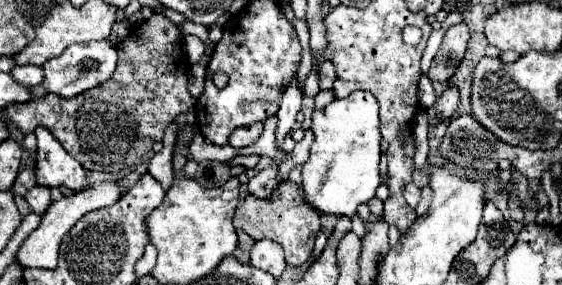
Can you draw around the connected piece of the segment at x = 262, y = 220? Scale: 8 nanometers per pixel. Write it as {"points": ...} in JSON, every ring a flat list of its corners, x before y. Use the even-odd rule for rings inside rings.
{"points":[[283,181,271,201,263,201,263,199,249,195,237,207,233,225,235,225,235,229,243,229,253,239,271,239,271,241,279,243,285,251,287,265,293,265,293,267,309,261,313,245,315,245,315,235,321,229,319,215,313,209,307,209,307,205,303,205,303,197,299,193,299,187,291,181]]}

